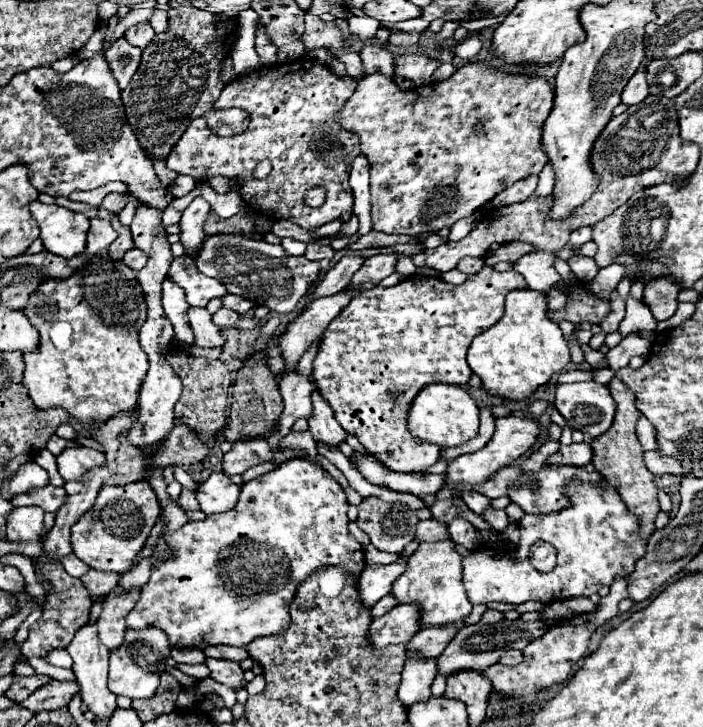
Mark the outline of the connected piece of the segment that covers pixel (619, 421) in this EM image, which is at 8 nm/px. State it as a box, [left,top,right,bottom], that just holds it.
[591,377,659,539]

